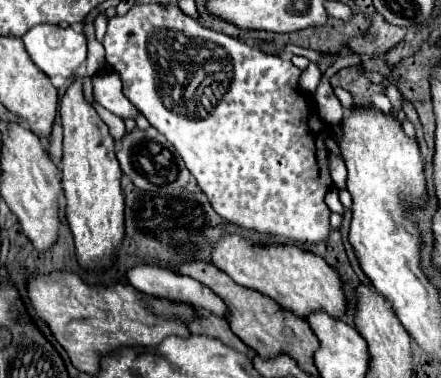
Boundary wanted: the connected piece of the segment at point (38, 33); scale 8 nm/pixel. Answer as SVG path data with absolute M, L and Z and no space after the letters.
M37 25L23 37L33 63L49 77L73 77L87 57L87 35L71 27Z

